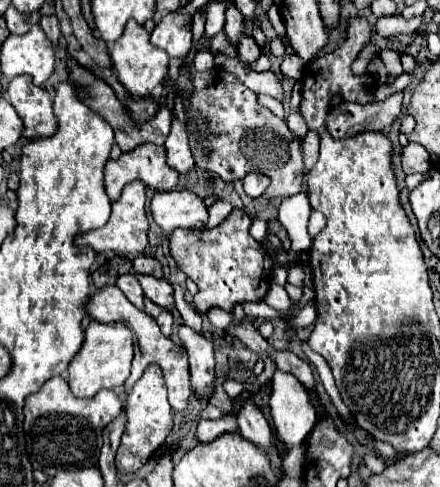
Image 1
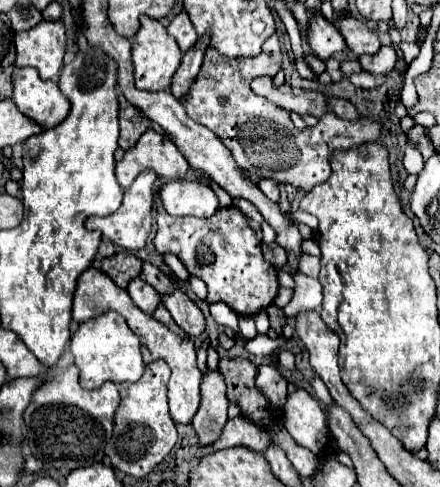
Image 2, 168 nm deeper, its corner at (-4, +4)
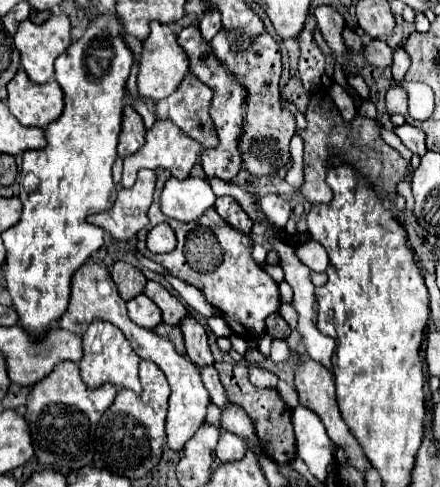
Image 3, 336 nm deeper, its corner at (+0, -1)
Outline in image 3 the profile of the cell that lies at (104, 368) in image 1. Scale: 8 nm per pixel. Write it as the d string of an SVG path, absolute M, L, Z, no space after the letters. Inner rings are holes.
M96 319L96 323L92 323L88 327L88 331L84 333L84 357L80 359L78 367L80 367L80 375L82 375L82 381L96 389L100 387L102 383L112 383L114 387L118 389L132 389L136 393L142 391L140 387L140 381L138 381L138 363L140 363L140 357L136 355L136 351L130 347L128 339L124 337L124 333L108 323L108 321L100 321Z

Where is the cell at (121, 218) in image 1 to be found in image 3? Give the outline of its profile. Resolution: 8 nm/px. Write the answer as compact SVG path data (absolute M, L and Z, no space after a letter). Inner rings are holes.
M142 169L134 187L118 189L112 209L88 217L88 223L102 227L116 239L130 241L148 225L148 209L152 205L156 175L152 169Z

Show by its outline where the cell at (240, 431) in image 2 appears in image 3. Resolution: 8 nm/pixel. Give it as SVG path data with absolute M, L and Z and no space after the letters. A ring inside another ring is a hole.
M224 429L220 431L220 441L218 441L218 447L216 447L216 457L222 463L238 461L238 459L242 459L246 455L246 451L248 451L248 447L246 447L246 443L238 435L234 435L230 431L224 431Z

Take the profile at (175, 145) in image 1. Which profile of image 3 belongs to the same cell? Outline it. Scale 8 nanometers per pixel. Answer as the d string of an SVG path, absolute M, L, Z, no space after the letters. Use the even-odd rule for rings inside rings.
M208 9L200 21L200 31L204 35L206 41L212 41L212 37L222 29L222 23L220 23L220 13L218 9Z

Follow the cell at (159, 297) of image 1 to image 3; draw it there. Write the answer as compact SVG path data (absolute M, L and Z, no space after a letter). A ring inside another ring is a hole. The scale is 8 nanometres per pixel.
M186 317L184 323L180 325L180 329L182 329L184 339L186 339L186 353L188 353L190 361L200 369L206 365L212 365L214 357L212 357L212 351L208 347L206 329L192 317Z

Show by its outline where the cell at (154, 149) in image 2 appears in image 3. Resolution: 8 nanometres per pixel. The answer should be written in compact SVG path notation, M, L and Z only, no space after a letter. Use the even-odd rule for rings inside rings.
M160 119L148 129L146 143L140 151L124 159L124 175L122 175L122 187L132 187L136 181L136 173L140 169L168 169L176 179L186 179L192 171L192 167L198 163L202 153L202 143L188 137L184 131L180 131L170 119Z

